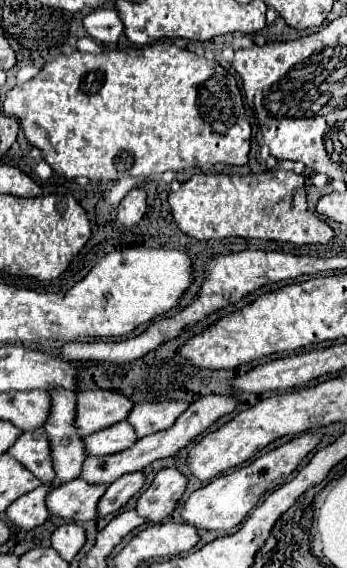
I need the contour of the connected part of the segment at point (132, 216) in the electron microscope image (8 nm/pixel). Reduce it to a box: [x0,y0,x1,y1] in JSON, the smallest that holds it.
[118,189,146,227]

